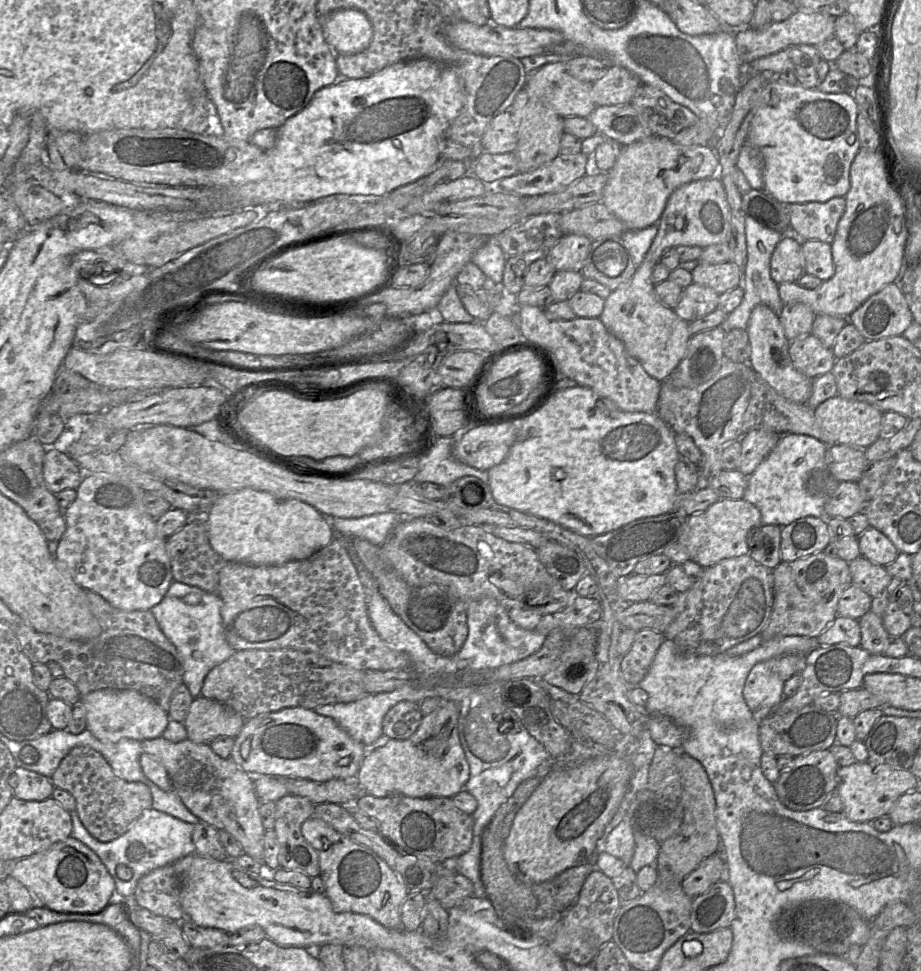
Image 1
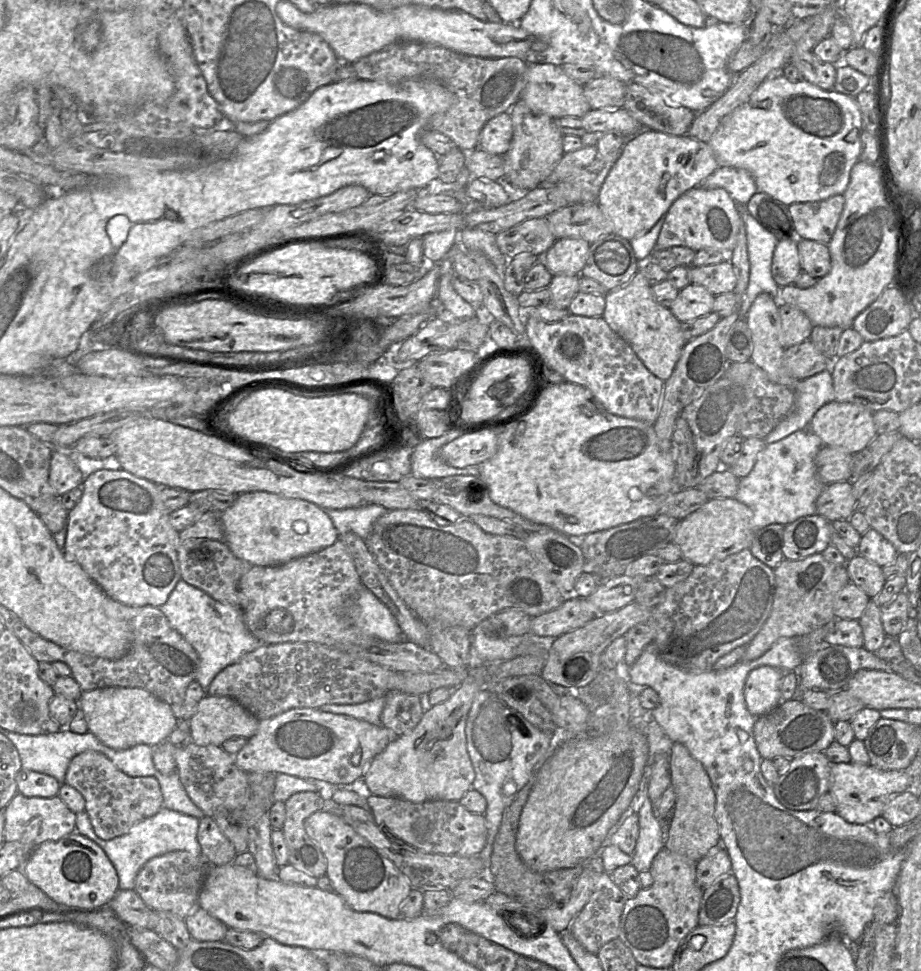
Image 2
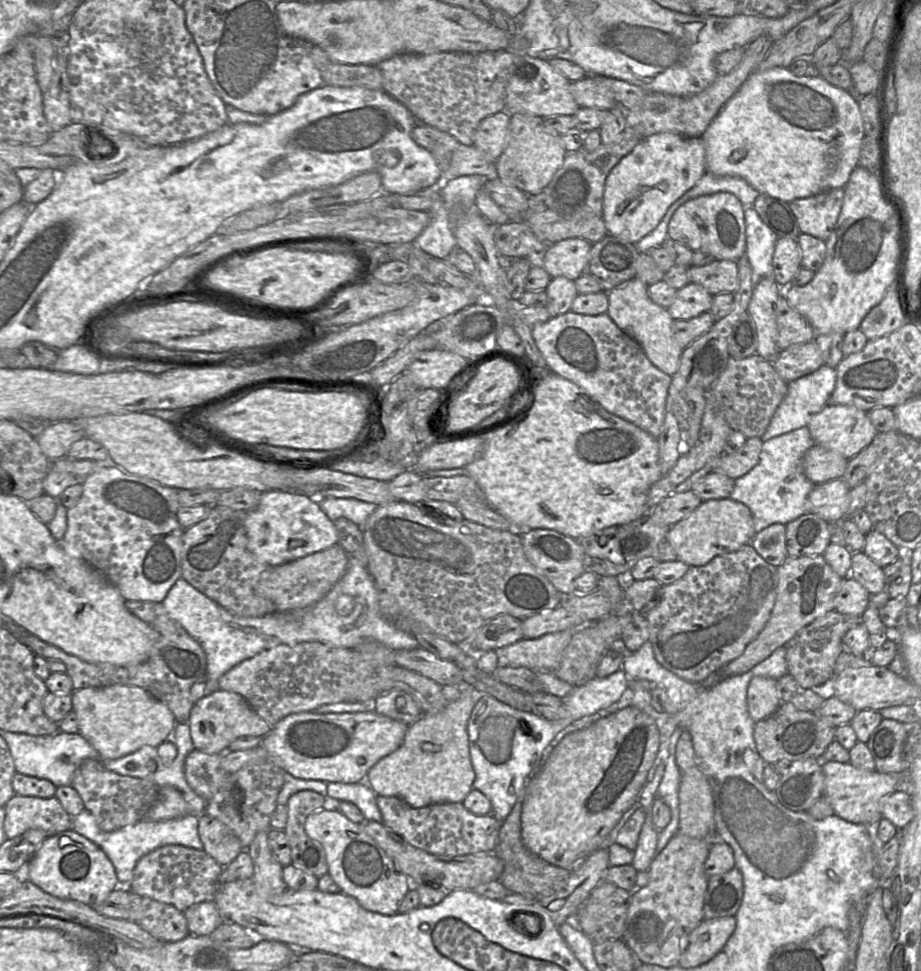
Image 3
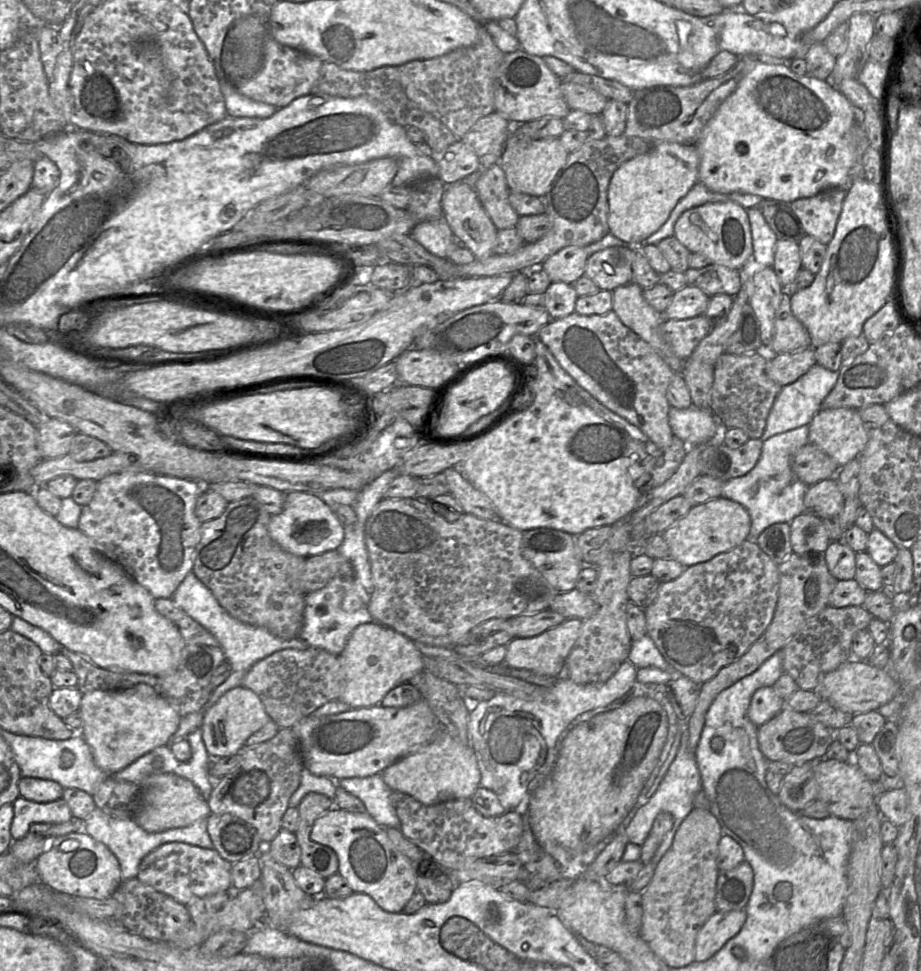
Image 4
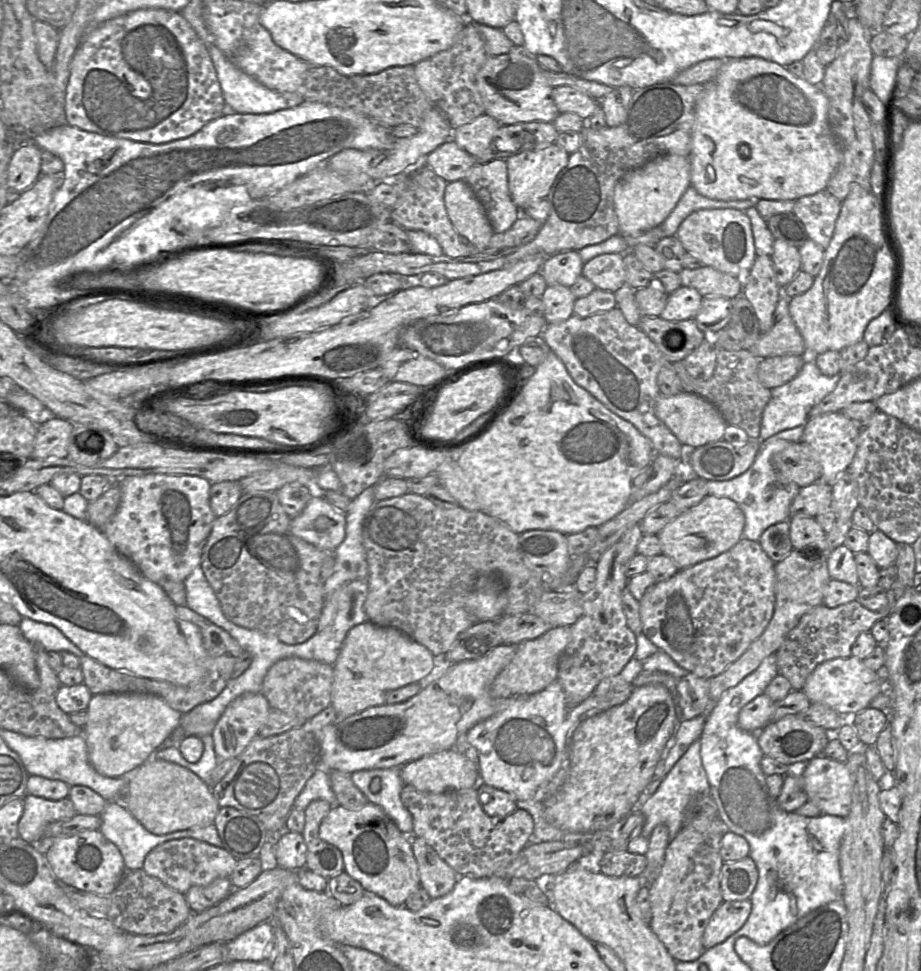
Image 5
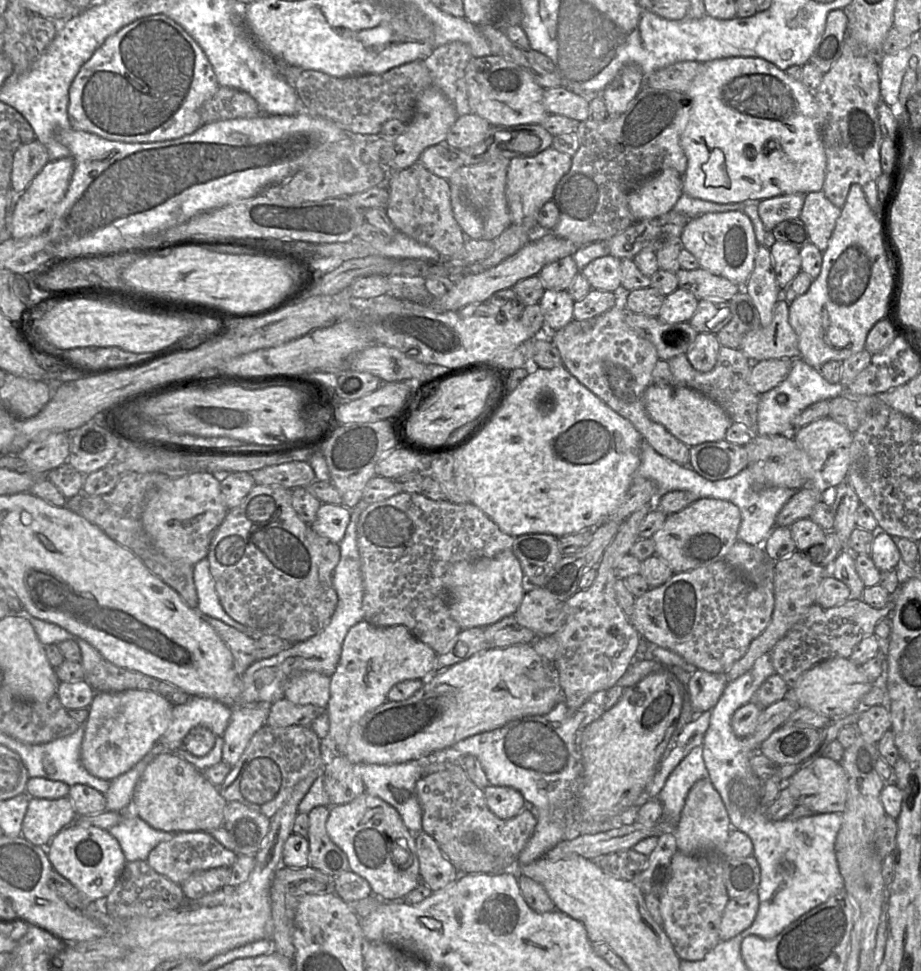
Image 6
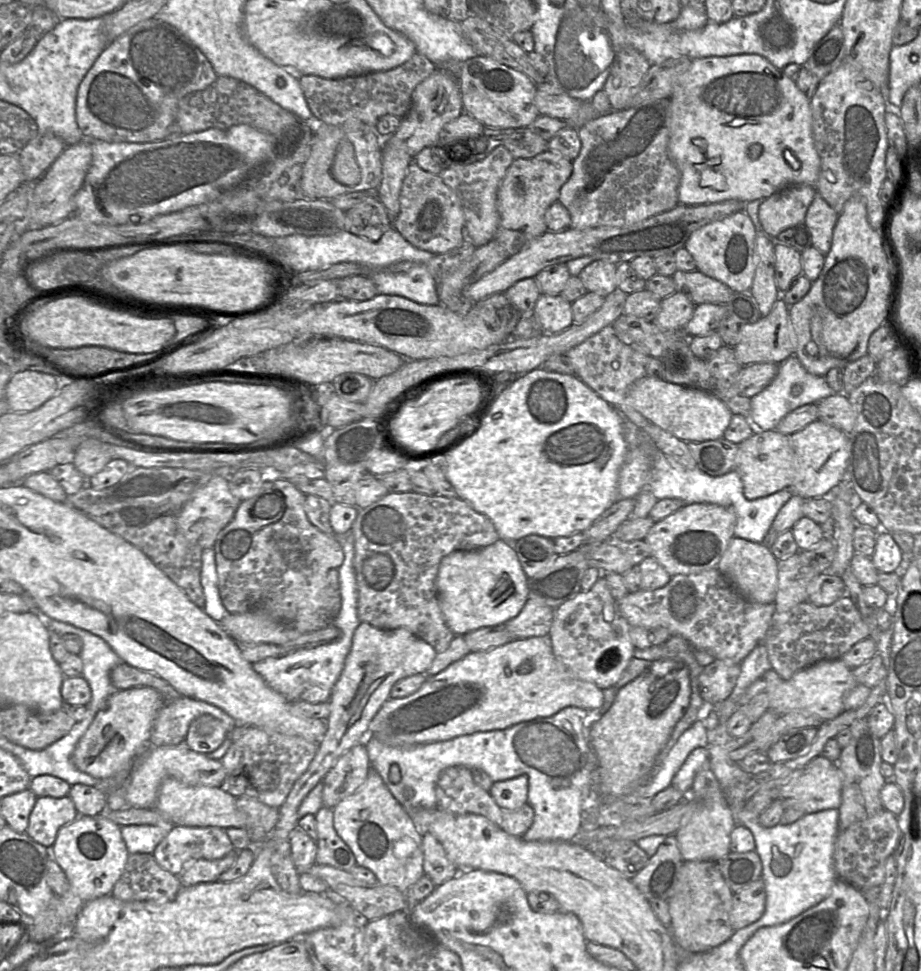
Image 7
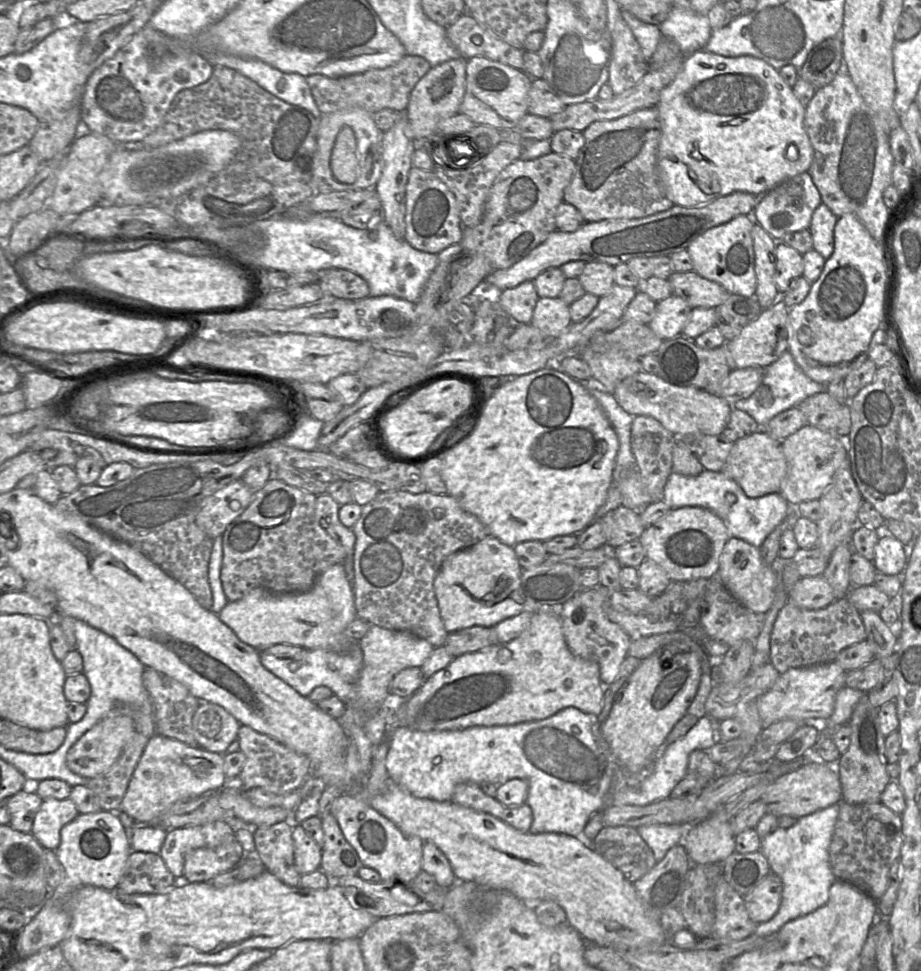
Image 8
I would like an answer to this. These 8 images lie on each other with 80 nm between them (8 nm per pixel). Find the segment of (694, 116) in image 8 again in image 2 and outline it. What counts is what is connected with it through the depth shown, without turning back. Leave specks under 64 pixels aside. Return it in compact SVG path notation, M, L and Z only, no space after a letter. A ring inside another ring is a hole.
M780 74L773 78L767 78L764 80L745 103L741 104L725 116L710 138L708 145L714 153L718 166L745 169L753 177L758 191L764 192L789 206L792 203L797 202L822 201L845 192L850 181L852 167L860 160L861 132L861 112L854 97L836 92L834 90L823 90L803 79L798 82L791 82Z

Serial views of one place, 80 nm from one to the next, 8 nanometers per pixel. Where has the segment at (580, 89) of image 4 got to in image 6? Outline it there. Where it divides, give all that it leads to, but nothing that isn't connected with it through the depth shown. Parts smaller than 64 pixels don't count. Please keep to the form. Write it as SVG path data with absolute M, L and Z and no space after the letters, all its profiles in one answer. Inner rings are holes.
M565 87L544 89L543 105L548 114L562 115L578 122L590 118L589 97L576 94Z

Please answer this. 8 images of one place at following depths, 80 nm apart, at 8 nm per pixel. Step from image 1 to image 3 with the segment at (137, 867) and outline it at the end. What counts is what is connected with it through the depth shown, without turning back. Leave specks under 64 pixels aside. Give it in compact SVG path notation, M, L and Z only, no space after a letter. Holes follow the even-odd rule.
M84 810L72 818L72 831L84 836L98 845L112 862L118 878L118 887L128 888L138 861L145 855L167 845L180 845L196 850L203 850L198 834L199 816L187 815L162 822L142 819L117 831L103 832L97 826L91 813Z

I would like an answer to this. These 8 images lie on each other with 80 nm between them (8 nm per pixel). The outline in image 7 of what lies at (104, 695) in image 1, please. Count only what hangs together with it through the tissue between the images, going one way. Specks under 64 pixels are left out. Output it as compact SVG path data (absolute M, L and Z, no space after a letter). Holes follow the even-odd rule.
M135 687L112 694L105 706L78 741L72 763L81 772L96 779L106 779L128 768L149 743L155 719L165 705L164 697L150 687Z

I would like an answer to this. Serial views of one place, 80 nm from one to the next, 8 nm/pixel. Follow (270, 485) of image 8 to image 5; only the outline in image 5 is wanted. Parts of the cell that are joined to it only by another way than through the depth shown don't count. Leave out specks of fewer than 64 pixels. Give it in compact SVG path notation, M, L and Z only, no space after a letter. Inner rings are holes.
M276 491L243 492L228 513L216 517L199 565L229 620L276 636L284 643L298 644L317 630L324 605L322 566L334 551L320 549L296 537L290 530L291 520L279 503Z

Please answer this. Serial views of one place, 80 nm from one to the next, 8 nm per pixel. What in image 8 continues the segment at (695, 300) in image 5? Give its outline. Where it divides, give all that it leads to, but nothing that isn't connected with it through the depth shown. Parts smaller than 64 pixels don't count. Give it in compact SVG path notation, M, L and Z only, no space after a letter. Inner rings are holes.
M672 294L657 302L654 317L648 325L662 340L675 338L682 335L691 310L683 298Z

